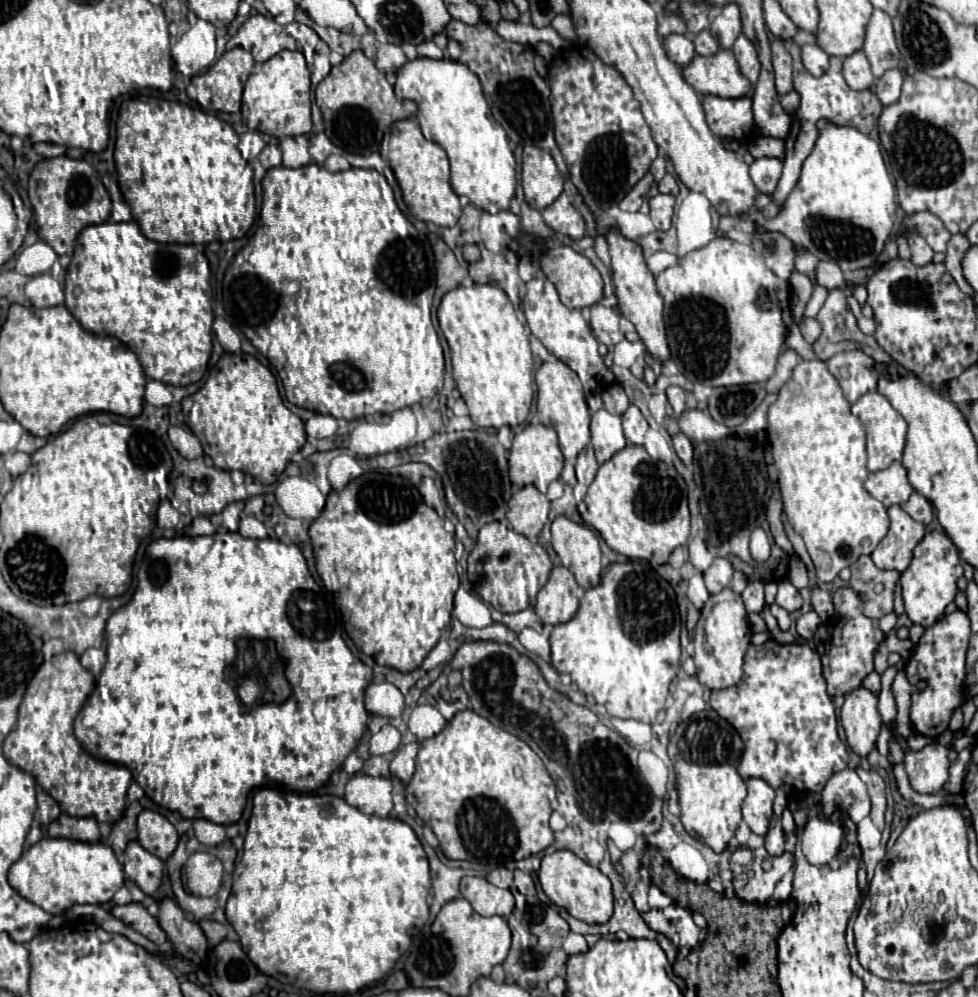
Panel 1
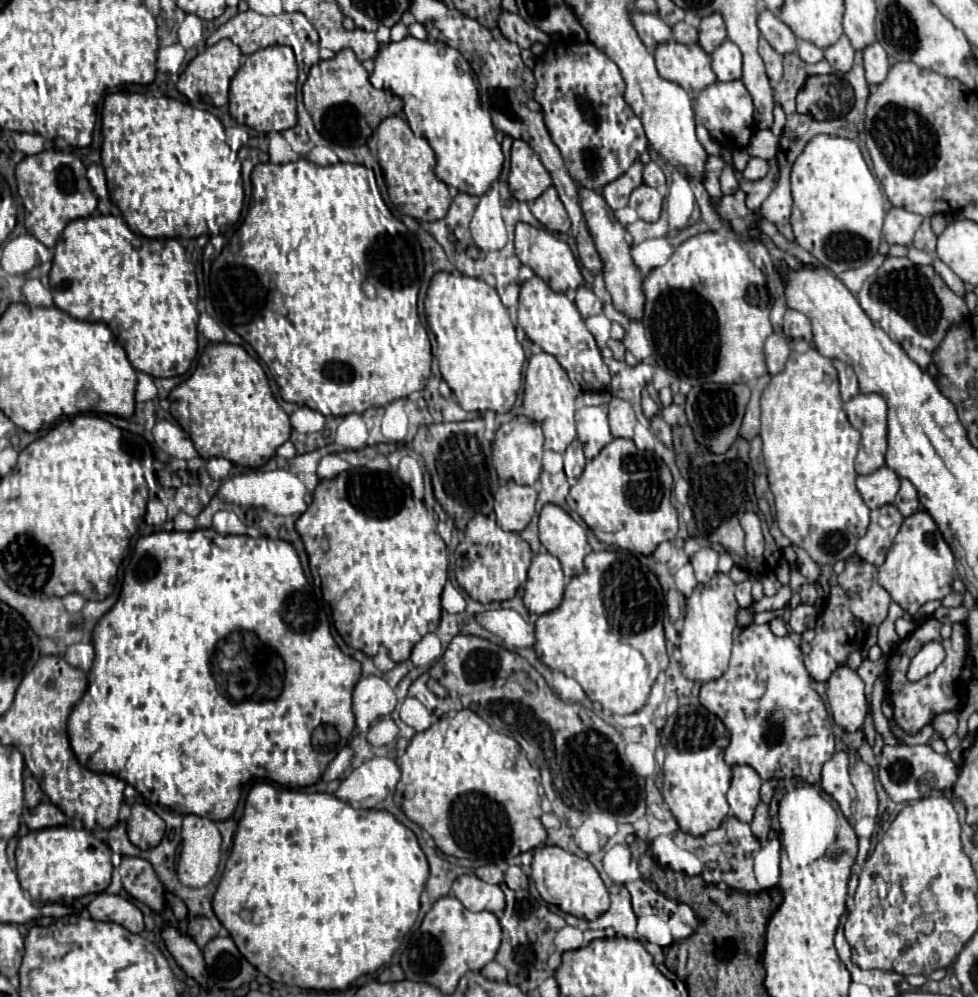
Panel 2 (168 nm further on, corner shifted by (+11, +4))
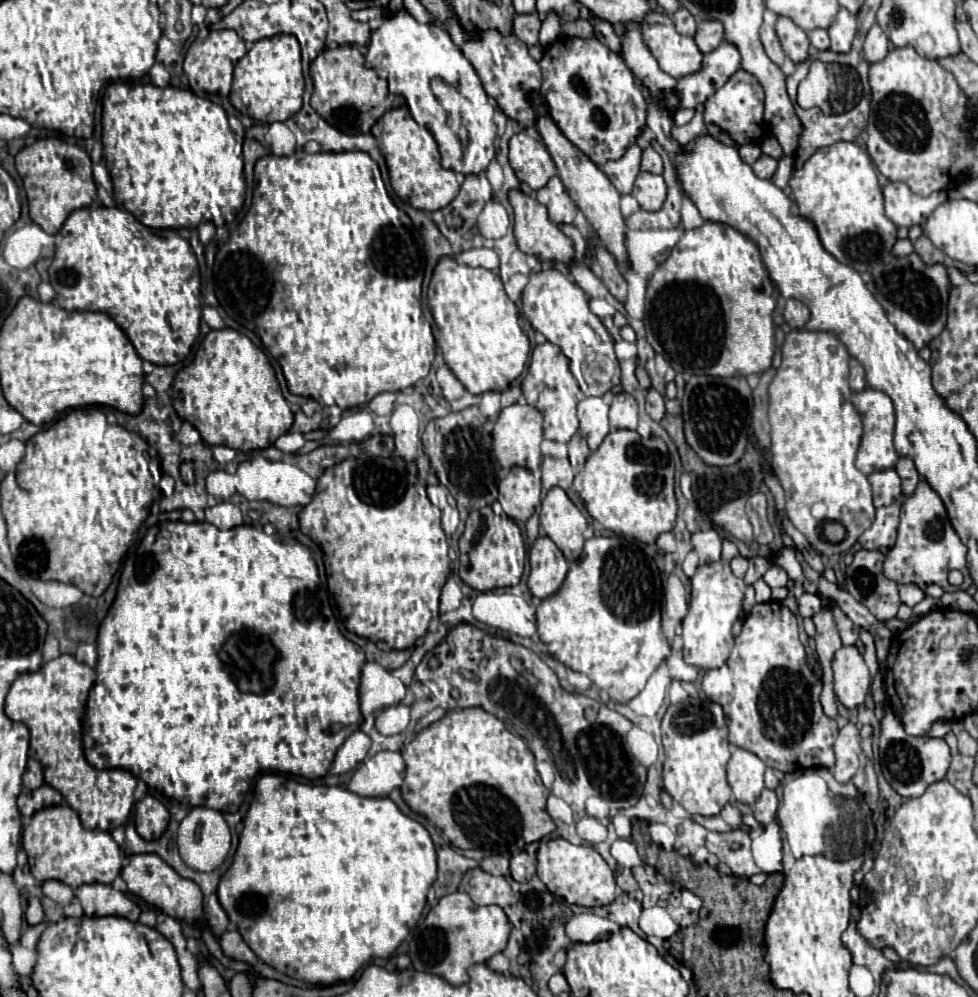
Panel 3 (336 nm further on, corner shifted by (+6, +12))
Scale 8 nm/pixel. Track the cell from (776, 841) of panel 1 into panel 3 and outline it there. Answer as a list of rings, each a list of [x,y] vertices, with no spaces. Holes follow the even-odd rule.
[[[764,788],[762,796],[758,798],[758,802],[754,804],[754,818],[762,824],[768,826],[770,822],[774,822],[776,818],[776,808],[778,808],[778,798],[772,790]]]

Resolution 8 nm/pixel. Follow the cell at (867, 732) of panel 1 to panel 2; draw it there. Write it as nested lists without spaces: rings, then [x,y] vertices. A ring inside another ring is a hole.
[[[847,664],[837,666],[827,680],[827,700],[833,718],[841,728],[845,728],[847,732],[863,728],[863,720],[867,714],[865,684],[859,674]]]

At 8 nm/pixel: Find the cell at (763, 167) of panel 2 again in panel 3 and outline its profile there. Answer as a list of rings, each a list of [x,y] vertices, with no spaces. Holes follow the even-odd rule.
[[[762,154],[762,156],[752,164],[752,170],[754,170],[754,174],[756,174],[758,178],[772,178],[776,166],[778,166],[778,162],[776,162],[774,158]]]

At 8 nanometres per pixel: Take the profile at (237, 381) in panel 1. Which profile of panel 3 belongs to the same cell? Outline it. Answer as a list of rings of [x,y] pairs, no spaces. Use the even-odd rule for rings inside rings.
[[[230,328],[208,332],[194,362],[176,374],[172,406],[182,420],[188,420],[200,432],[206,444],[222,444],[240,452],[272,446],[294,422],[266,354],[244,334]]]

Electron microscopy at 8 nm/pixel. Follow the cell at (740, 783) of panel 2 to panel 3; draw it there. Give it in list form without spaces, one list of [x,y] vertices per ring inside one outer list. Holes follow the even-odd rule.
[[[734,748],[728,762],[728,784],[738,802],[754,806],[758,794],[764,790],[764,770],[766,764],[756,754]]]

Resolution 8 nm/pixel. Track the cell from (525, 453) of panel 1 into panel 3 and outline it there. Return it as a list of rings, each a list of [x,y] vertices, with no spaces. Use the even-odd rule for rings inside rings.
[[[512,404],[508,408],[504,408],[494,424],[494,432],[492,432],[492,450],[496,460],[500,462],[502,468],[512,468],[512,466],[526,466],[532,472],[538,472],[542,466],[542,452],[540,452],[540,444],[544,440],[542,436],[542,414],[538,408],[534,406],[520,406],[520,404]]]

